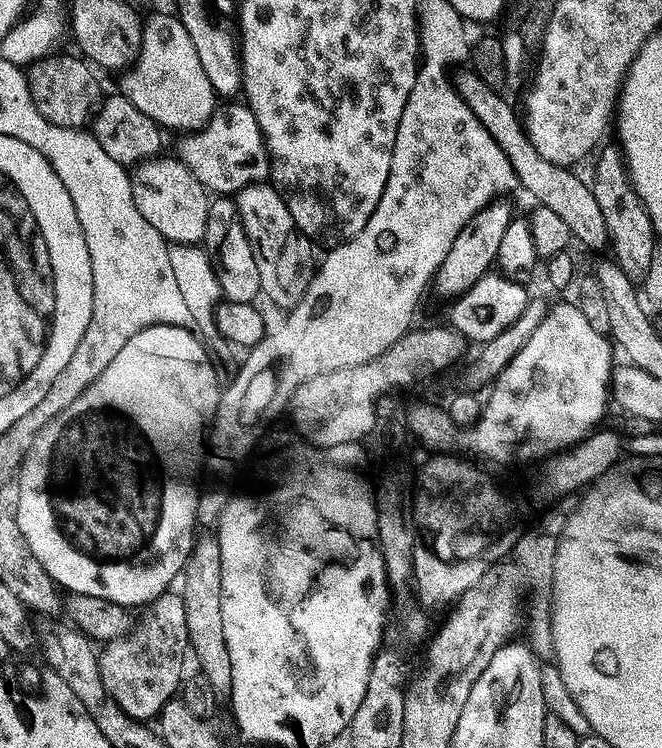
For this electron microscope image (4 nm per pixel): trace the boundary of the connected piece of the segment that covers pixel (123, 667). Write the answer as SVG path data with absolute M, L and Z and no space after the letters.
M174 593L159 596L143 613L145 616L141 620L139 617L129 636L111 640L99 653L100 673L108 695L132 720L155 721L177 697L185 679L186 656L191 649L188 619L183 595Z

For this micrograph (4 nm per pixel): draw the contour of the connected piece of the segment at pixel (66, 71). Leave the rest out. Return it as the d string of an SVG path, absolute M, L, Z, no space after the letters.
M76 54L60 55L47 56L46 59L36 61L31 68L27 69L32 103L42 114L42 118L46 118L54 126L87 129L94 119L94 110L99 109L102 103L100 84L92 77L93 69L88 60Z

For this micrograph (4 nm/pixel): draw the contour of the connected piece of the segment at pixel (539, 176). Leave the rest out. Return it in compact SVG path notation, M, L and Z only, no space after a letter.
M464 68L460 71L462 72L459 75L457 73L454 78L459 96L470 106L474 116L482 122L506 154L519 187L524 187L537 200L535 203L539 207L554 210L554 214L558 214L558 218L562 218L562 222L570 226L573 237L577 241L581 240L590 251L607 253L611 245L611 234L589 181L578 178L571 169L555 167L546 162L531 144L519 113L517 116L511 104L500 96L501 93L486 84L473 69Z

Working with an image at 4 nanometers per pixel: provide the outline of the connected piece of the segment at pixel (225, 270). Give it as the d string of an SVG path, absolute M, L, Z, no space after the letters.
M216 198L211 201L208 210L208 232L204 244L213 270L216 272L216 283L221 297L230 303L257 303L262 296L262 274L258 274L258 262L246 238L246 230L240 221L236 201L232 198Z

